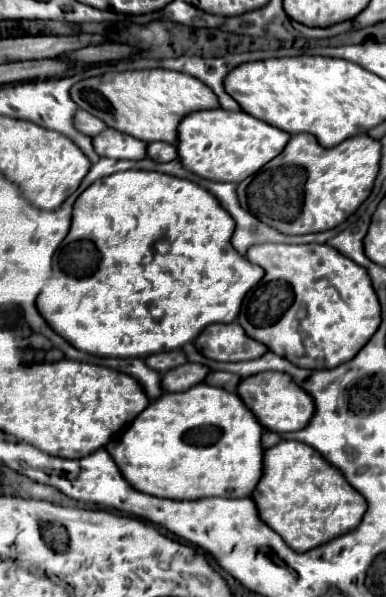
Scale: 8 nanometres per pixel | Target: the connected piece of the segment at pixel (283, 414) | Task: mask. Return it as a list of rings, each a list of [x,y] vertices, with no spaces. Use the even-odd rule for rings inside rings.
[[[262,372],[250,378],[244,378],[236,394],[254,412],[258,422],[270,432],[284,434],[284,432],[302,430],[314,416],[314,398],[284,372]]]

